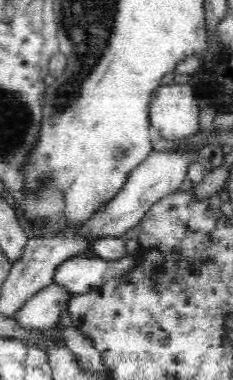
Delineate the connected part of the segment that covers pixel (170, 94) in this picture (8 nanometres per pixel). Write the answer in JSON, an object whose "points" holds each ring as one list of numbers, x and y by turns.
{"points":[[162,85,149,104,149,124,166,140,196,134,198,102,190,85]]}

